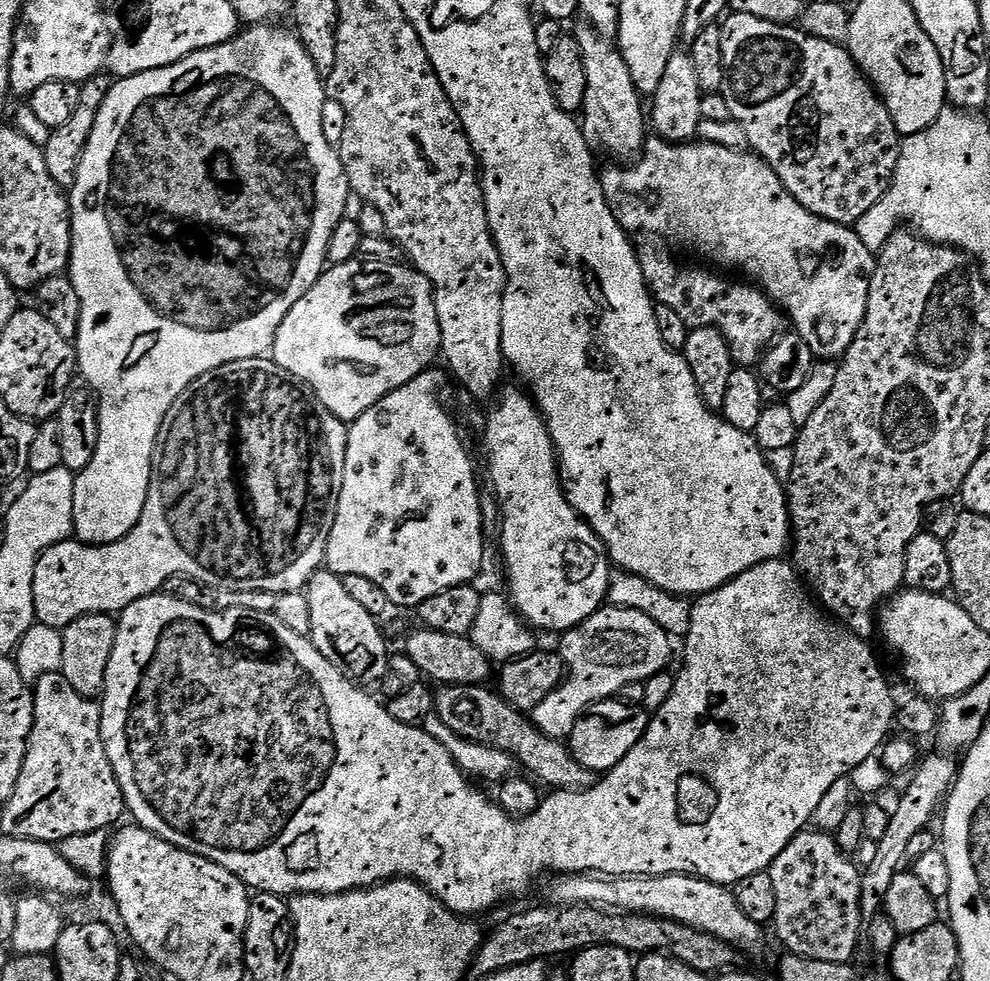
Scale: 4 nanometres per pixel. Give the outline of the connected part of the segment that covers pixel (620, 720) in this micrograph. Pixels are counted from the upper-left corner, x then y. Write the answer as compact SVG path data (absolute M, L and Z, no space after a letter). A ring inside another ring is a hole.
M624 698L599 700L598 703L591 704L583 716L578 718L572 735L566 741L568 747L572 749L574 758L578 758L582 766L598 774L618 766L618 762L622 762L622 758L626 758L626 754L630 754L630 750L638 746L642 734L646 734L648 729L649 713L639 703L627 704L620 699Z

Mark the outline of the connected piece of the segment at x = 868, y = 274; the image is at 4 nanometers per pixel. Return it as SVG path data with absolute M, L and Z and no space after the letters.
M652 138L644 145L642 155L631 166L612 166L599 173L602 194L614 214L614 218L624 227L624 231L629 234L635 232L649 232L649 237L659 238L677 249L689 248L692 252L697 252L700 256L705 256L708 260L713 260L721 269L737 268L740 272L745 272L749 281L755 282L759 287L767 292L769 298L786 313L787 319L796 324L800 324L798 334L810 346L813 357L820 360L836 360L843 357L844 353L854 342L862 322L866 318L868 309L868 295L872 285L872 276L876 273L876 256L858 238L855 227L846 224L835 224L829 220L823 220L820 216L810 214L791 194L786 190L786 186L778 178L778 174L762 157L753 154L748 150L738 148L727 148L712 144L709 140L699 142L673 142L671 140L661 140Z

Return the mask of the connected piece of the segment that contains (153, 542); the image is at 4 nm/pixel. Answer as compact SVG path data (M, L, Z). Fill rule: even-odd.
M255 356L249 360L239 360L218 366L202 374L170 406L164 425L160 431L160 443L156 445L152 481L146 498L144 513L139 522L118 542L109 544L84 544L81 540L64 540L50 546L38 558L34 570L34 610L39 623L63 630L70 622L90 614L119 614L134 602L147 596L155 596L176 577L187 577L213 590L254 590L255 592L299 592L307 589L308 579L321 571L328 554L330 530L334 530L334 518L338 510L338 494L342 494L342 482L346 470L346 446L348 445L349 425L339 420L317 396L313 396L305 385L295 376L291 376L276 361L264 356Z

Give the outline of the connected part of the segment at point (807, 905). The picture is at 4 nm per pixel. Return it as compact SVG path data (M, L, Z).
M805 830L799 832L774 858L772 867L768 869L770 882L774 882L774 895L778 898L778 906L774 910L774 929L776 936L785 944L787 951L793 956L814 958L818 962L849 963L859 946L862 944L862 928L865 923L860 912L862 886L860 885L861 869L852 865L853 857L845 853L836 844L835 835L819 830Z

